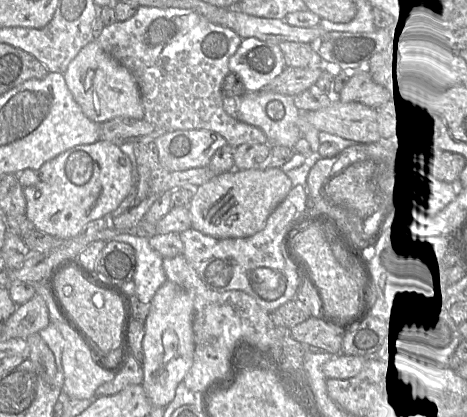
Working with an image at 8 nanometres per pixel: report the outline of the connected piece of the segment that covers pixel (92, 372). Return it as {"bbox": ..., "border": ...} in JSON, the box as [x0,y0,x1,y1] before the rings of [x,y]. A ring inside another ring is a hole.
{"bbox":[34,283,114,400],"border":[[[34,283],[34,287],[36,293],[41,295],[47,304],[50,323],[57,327],[64,339],[61,353],[61,362],[64,373],[62,392],[66,393],[71,400],[93,399],[95,397],[96,389],[100,385],[112,380],[114,377],[113,373],[103,370],[93,362],[90,353],[81,338],[60,317],[48,290],[44,287],[43,283]]]}

